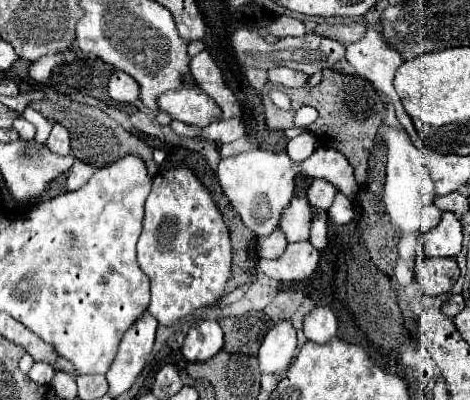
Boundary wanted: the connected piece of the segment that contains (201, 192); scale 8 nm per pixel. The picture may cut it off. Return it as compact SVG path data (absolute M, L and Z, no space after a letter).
M188 168L164 170L152 180L152 192L146 200L144 228L138 240L138 264L150 278L152 300L148 312L164 326L178 322L198 308L212 306L224 294L226 282L230 280L232 272L230 234L210 192Z

